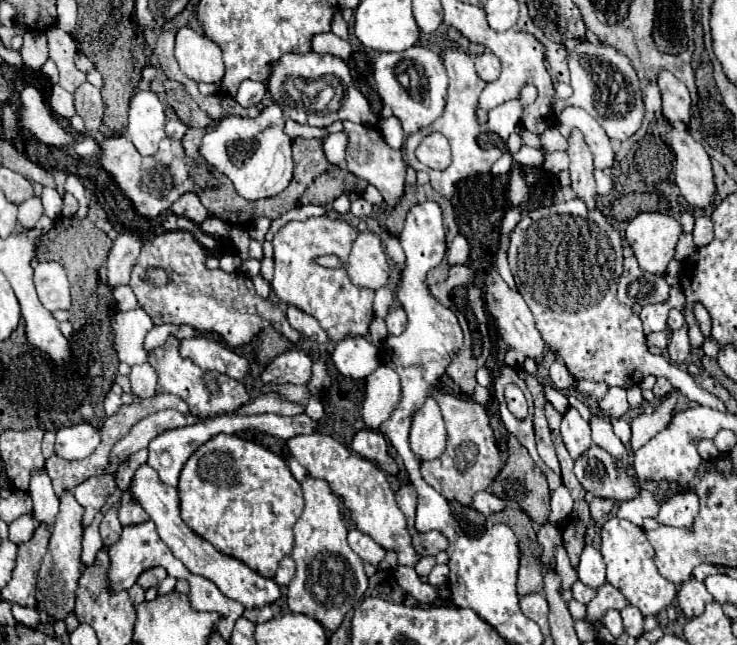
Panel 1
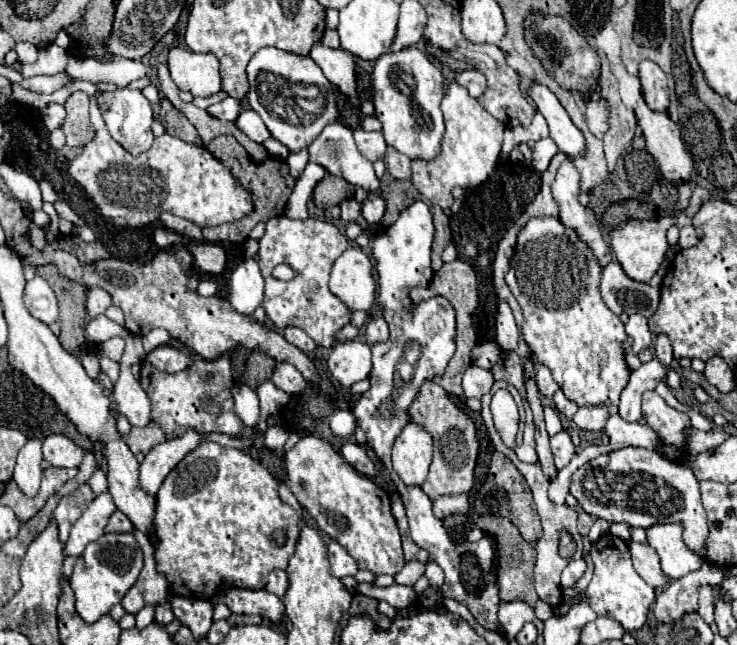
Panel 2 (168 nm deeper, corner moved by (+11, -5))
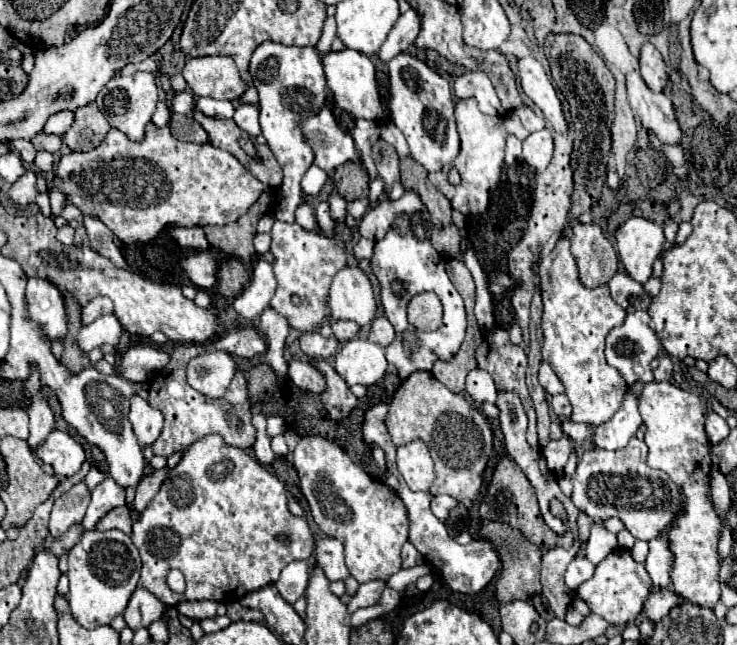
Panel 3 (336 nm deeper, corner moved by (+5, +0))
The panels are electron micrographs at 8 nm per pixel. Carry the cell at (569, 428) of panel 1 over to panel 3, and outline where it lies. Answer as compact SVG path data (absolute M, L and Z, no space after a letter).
M562 435L558 441L550 441L542 449L550 471L562 471L566 467L566 463L568 463L570 451L572 451L572 443L570 443L570 439L566 435Z

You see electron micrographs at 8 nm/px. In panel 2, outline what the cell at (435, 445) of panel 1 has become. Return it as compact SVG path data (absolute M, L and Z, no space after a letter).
M408 424L392 448L392 466L408 486L422 486L432 462L432 436L418 424Z

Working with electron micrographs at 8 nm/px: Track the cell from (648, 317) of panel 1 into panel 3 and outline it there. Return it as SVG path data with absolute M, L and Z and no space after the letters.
M634 311L634 313L626 315L624 325L614 327L610 331L610 335L606 337L606 361L624 375L628 385L634 383L634 379L642 379L646 383L654 381L654 375L650 371L650 361L654 357L658 357L660 341L656 337L656 333L650 329L648 323L650 323L650 317L648 317L646 311Z

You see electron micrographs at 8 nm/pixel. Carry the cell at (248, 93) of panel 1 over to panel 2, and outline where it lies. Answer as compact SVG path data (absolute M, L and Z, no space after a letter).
M228 96L226 100L208 106L206 112L218 120L236 120L240 114L240 100L234 100L232 96Z

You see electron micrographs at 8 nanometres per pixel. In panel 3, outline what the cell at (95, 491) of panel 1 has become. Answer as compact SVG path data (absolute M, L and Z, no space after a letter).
M82 481L74 485L70 491L62 493L50 513L50 535L54 539L62 537L70 527L82 521L82 515L86 513L86 507L90 503L90 489Z

